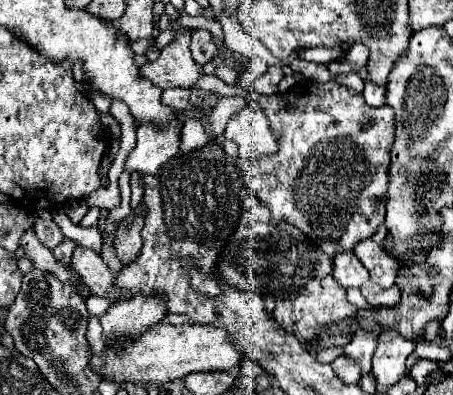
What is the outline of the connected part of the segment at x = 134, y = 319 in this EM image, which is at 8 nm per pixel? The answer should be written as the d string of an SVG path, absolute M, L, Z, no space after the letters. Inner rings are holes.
M136 294L136 298L120 304L112 304L110 310L102 316L102 328L106 338L122 338L132 336L148 330L150 326L158 324L166 312L168 306L164 304L164 296L142 296Z

